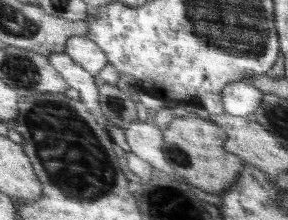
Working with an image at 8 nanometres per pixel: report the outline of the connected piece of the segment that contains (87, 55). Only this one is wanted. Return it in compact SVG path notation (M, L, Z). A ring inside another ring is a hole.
M88 36L72 37L67 42L65 54L94 76L107 64L107 55Z

